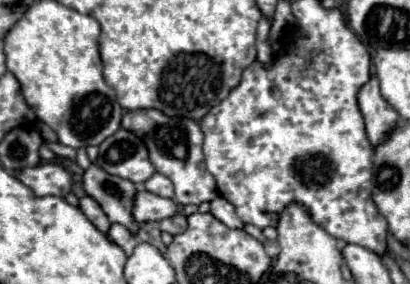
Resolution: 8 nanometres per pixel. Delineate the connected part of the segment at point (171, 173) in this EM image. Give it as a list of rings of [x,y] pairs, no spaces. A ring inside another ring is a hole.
[[[132,110],[122,118],[122,128],[134,132],[150,150],[150,160],[156,172],[168,176],[174,184],[174,200],[182,206],[212,202],[218,196],[216,180],[208,174],[202,158],[202,130],[200,124],[188,118],[170,118],[160,110]]]

